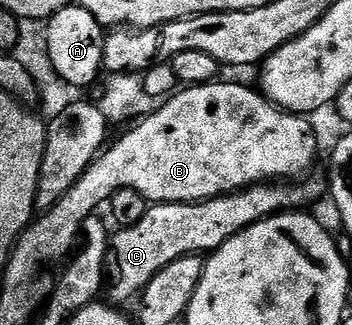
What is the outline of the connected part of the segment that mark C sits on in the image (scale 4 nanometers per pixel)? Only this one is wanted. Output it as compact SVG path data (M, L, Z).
M312 179L308 184L300 183L304 181L292 181L292 182L284 182L284 181L265 181L263 183L256 184L255 187L246 187L242 191L231 191L228 195L219 195L218 197L214 197L213 199L203 199L201 203L158 203L152 206L149 206L147 213L140 218L140 220L131 225L124 225L119 228L120 232L113 234L110 239L110 262L106 267L106 295L109 300L113 304L116 305L124 305L124 302L127 299L135 300L137 296L141 294L144 290L144 286L146 286L150 280L154 277L154 273L158 273L158 269L166 269L166 265L170 265L170 261L178 261L178 257L186 257L187 255L199 255L201 253L211 253L217 251L219 247L222 246L225 241L231 236L236 235L239 231L244 231L250 225L254 225L258 221L262 221L263 219L268 218L270 215L278 215L281 213L287 213L293 209L308 209L312 202L315 201L316 198L319 197L320 194L325 194L326 187L319 183L318 180Z

